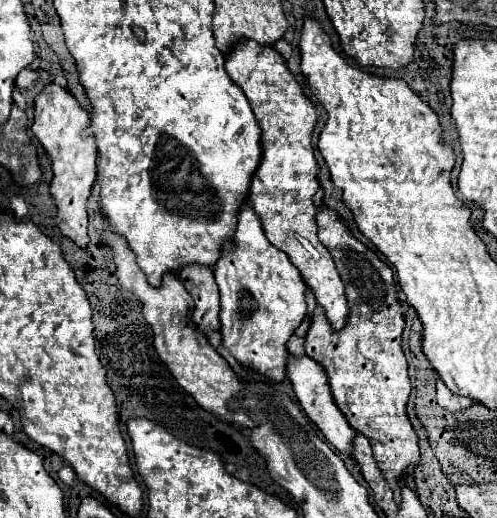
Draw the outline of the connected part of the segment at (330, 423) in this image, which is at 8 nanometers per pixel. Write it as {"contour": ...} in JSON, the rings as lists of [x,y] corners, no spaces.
{"contour":[[[289,355],[289,363],[287,363],[287,377],[293,385],[293,391],[297,395],[297,401],[303,409],[303,413],[319,427],[319,431],[325,435],[325,439],[339,451],[339,453],[345,453],[345,455],[353,455],[353,439],[355,439],[355,431],[347,425],[347,421],[343,419],[343,413],[339,413],[333,397],[331,397],[331,389],[327,385],[327,375],[323,373],[321,365],[315,363],[311,357],[293,357]]]}

